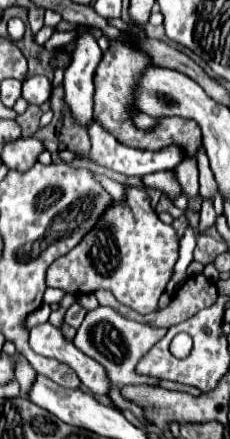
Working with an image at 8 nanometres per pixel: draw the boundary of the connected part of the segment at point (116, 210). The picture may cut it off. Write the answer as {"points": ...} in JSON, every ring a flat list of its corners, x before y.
{"points":[[128,185,124,191,126,201,112,203,112,209,108,209,108,213,96,221,96,225,86,233,84,241,48,267,46,285,62,289,70,295,108,289,122,305,146,315,158,309,158,299,172,277,174,263,178,261,180,237,172,225,164,225,158,219,142,185]]}

